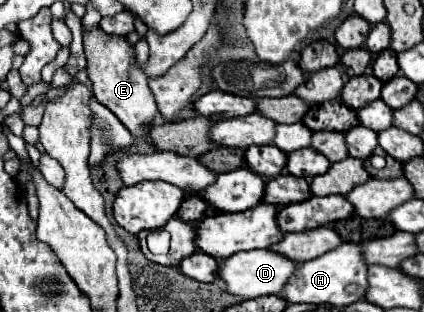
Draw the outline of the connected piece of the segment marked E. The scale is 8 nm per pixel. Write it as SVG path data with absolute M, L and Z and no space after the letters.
M99 26L87 32L87 38L83 38L83 46L87 56L87 70L91 70L91 82L97 100L103 102L111 112L115 112L115 116L125 124L131 134L139 138L147 136L147 128L153 124L153 118L157 114L157 104L147 86L145 72L135 64L133 46L119 36L103 38L103 30L99 30Z

